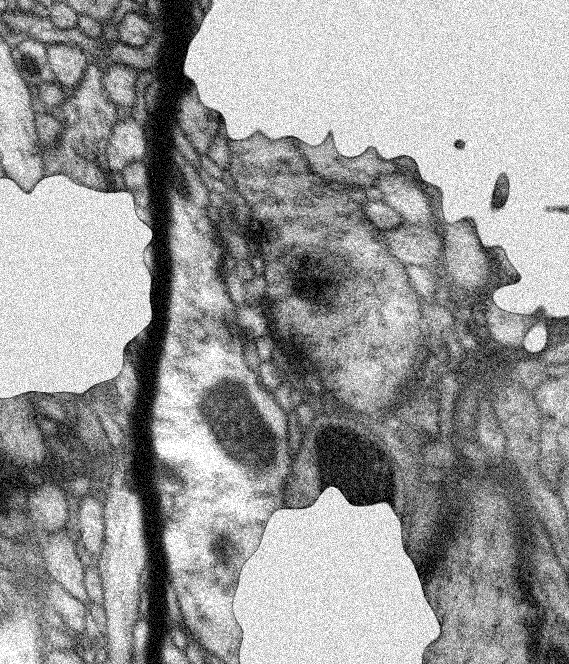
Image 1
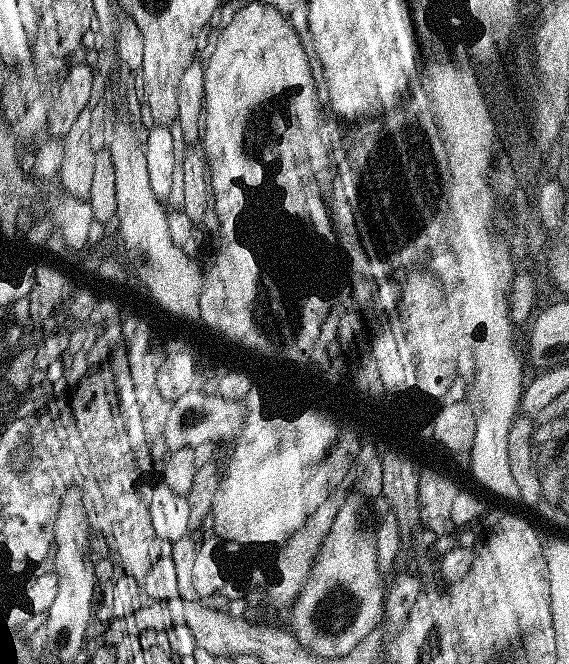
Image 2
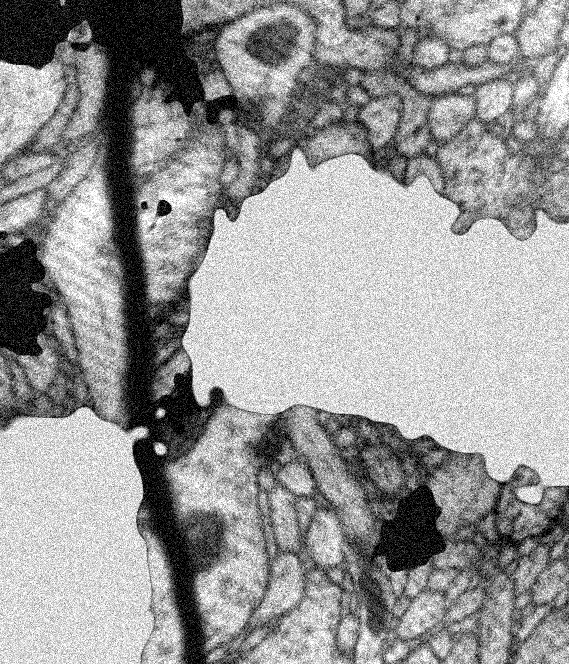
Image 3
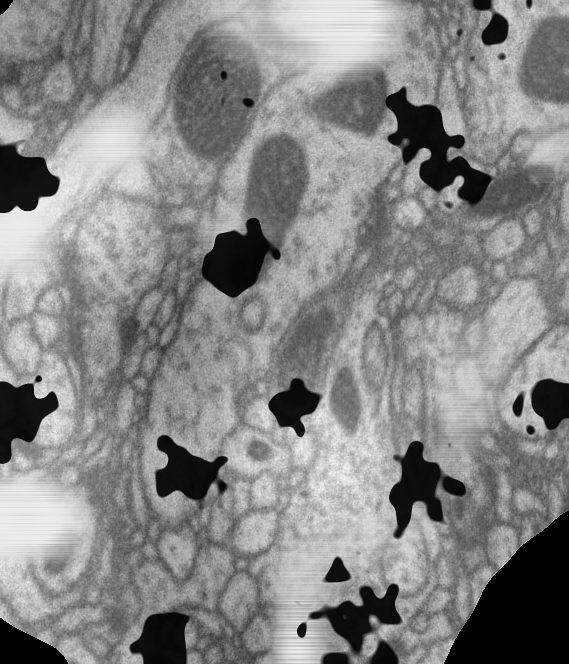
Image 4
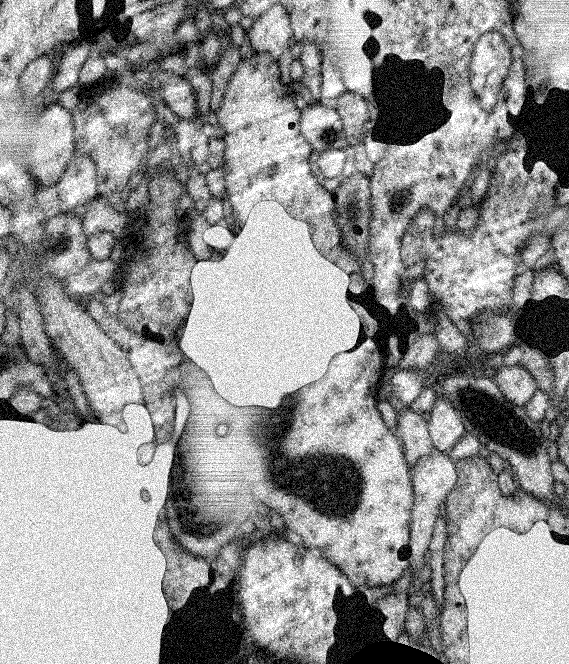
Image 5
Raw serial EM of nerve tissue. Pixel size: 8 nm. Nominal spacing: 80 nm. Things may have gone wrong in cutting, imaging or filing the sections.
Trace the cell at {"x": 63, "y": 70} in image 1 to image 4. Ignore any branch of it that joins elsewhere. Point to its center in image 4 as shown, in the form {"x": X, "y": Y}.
{"x": 258, "y": 636}

